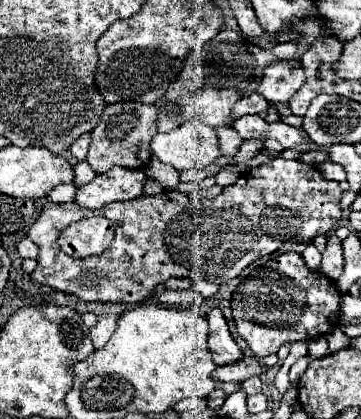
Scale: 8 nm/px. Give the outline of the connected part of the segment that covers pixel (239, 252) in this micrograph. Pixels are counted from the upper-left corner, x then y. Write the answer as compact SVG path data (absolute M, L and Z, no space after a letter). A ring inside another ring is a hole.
M274 158L260 168L252 168L238 178L236 184L222 190L216 198L202 198L190 204L190 196L180 194L176 190L166 190L156 196L138 196L130 202L110 202L100 210L82 208L76 202L56 204L46 202L42 214L32 224L28 238L38 244L38 268L30 274L34 282L46 284L50 288L76 294L86 302L130 302L138 304L152 294L158 284L166 284L168 278L202 278L216 284L226 284L228 280L236 278L248 264L258 258L270 256L282 250L282 244L294 240L298 244L310 244L316 236L330 234L338 228L338 222L344 218L340 208L342 188L338 182L328 182L320 176L316 166L298 162L298 160L284 160ZM88 216L104 216L116 226L116 236L112 244L100 256L86 256L86 258L72 258L64 254L58 246L58 236L68 224L78 222Z

